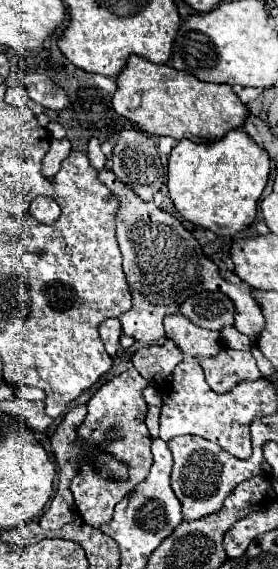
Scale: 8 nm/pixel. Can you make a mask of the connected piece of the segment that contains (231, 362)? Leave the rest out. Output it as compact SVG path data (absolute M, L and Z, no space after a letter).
M222 347L216 359L200 361L206 381L212 391L228 393L242 379L260 379L260 371L250 351L236 351L230 347Z

